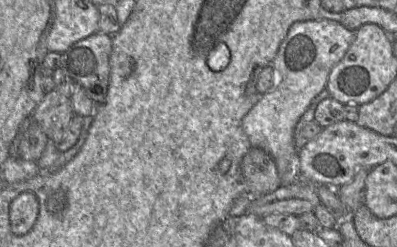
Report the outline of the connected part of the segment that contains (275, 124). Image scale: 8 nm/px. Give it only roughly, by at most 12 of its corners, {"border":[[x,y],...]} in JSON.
{"border":[[329,19],[291,25],[273,89],[242,119],[252,146],[299,181],[297,122],[355,38]]}

